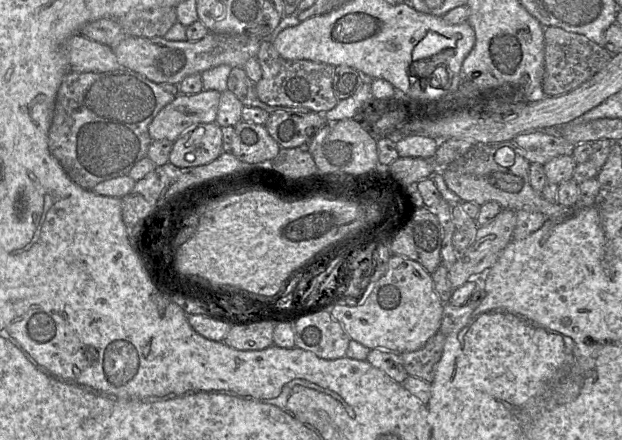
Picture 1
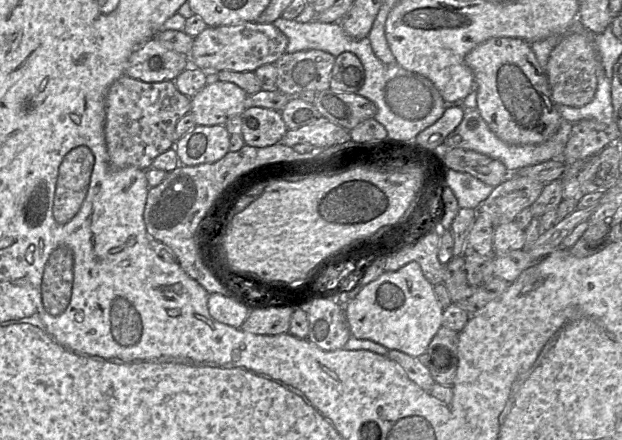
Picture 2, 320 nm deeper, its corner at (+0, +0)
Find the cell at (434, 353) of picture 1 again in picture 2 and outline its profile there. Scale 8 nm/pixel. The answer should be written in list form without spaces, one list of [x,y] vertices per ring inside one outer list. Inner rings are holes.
[[[442,326],[418,359],[428,368],[435,383],[452,386],[458,368],[458,333]]]

